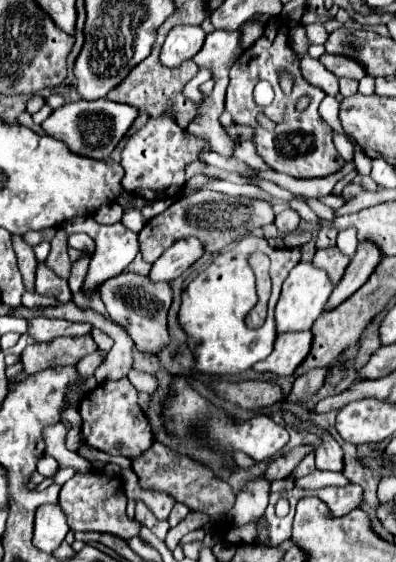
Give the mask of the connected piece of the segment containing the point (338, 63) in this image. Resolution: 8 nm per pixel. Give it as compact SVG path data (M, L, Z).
M322 55L320 63L332 71L338 79L348 77L348 79L362 79L364 73L360 73L360 65L356 65L356 61L348 61L348 57L332 57L332 55Z

